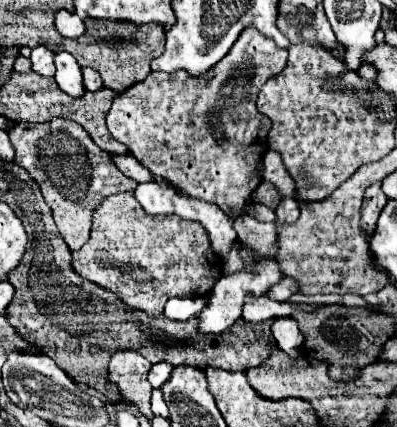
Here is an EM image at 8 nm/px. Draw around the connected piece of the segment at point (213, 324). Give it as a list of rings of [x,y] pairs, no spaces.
[[[262,264],[258,266],[254,272],[240,272],[234,276],[222,276],[210,296],[210,304],[200,312],[200,330],[206,334],[218,334],[224,332],[226,328],[230,328],[240,316],[242,316],[242,304],[244,304],[244,296],[246,294],[254,294],[254,296],[262,296],[268,292],[270,286],[274,286],[278,280],[282,278],[280,270],[276,264]]]

